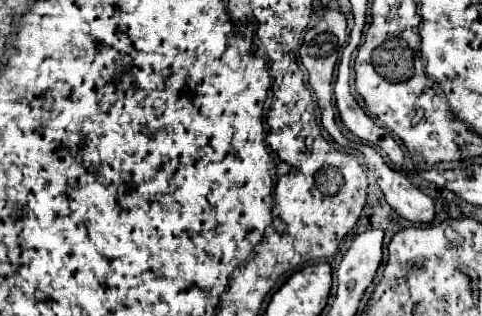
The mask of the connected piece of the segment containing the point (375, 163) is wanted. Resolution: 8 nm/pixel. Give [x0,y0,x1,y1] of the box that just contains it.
[353,143,435,223]

